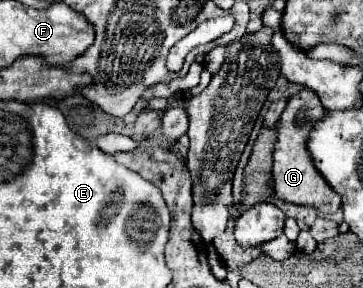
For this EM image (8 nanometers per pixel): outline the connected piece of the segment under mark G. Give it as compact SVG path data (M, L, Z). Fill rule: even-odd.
M301 89L297 95L293 95L287 101L287 107L279 119L277 127L277 143L275 143L275 153L273 153L273 189L275 197L293 205L309 205L317 211L323 213L335 213L341 207L339 195L325 183L325 179L319 175L319 171L313 167L313 161L307 153L305 139L307 139L307 129L313 127L323 115L325 107L321 105L319 97L313 91Z

